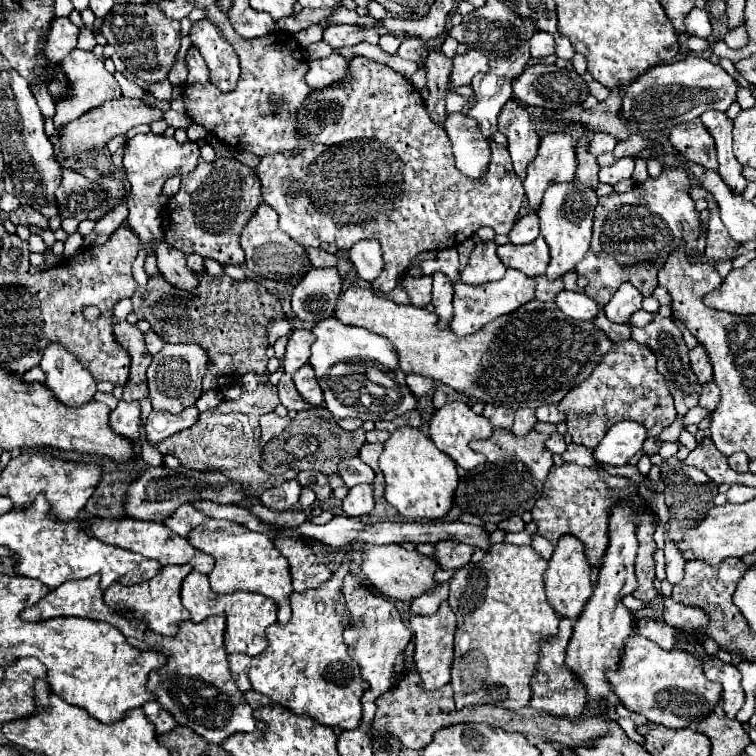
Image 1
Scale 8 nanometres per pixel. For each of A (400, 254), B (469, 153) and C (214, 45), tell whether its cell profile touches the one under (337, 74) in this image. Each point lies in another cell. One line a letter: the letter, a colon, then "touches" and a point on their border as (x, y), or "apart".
A: touches (339, 82)
B: apart
C: apart

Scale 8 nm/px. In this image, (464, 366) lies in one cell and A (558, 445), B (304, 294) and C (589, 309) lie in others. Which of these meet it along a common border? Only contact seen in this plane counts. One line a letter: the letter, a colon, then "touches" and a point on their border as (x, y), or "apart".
A: apart
B: touches (336, 302)
C: touches (570, 316)

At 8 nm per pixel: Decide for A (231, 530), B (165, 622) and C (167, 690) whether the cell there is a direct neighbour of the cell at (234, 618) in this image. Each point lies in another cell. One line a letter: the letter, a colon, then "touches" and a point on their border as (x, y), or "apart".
A: touches (245, 591)
B: touches (180, 597)
C: touches (225, 627)

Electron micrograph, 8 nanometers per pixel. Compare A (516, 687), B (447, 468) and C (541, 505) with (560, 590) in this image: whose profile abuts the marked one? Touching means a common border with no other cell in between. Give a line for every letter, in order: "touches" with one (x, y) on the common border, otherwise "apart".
A: touches (546, 594)
B: apart
C: touches (580, 541)

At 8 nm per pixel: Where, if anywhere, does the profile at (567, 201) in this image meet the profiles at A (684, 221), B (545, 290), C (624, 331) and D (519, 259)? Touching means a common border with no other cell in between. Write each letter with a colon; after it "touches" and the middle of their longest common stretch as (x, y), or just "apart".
A: touches (591, 235)
B: touches (552, 280)
C: apart
D: touches (548, 252)

